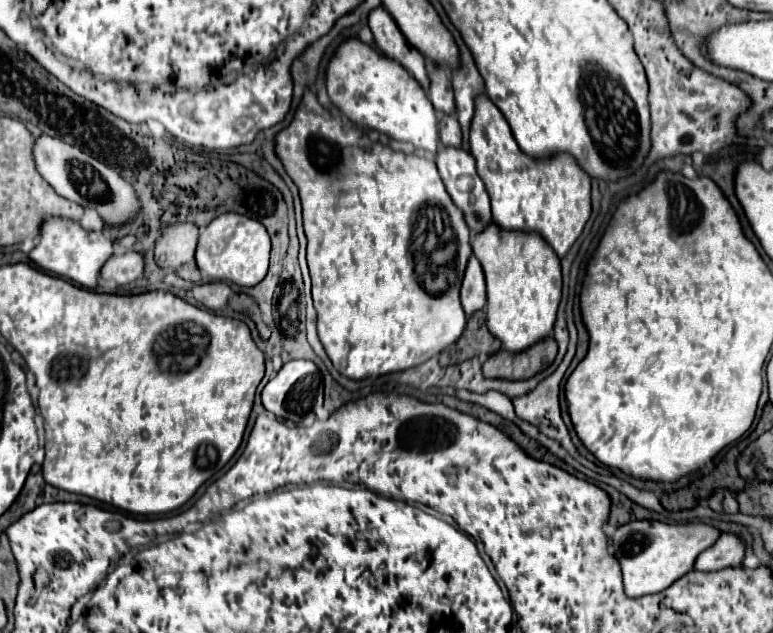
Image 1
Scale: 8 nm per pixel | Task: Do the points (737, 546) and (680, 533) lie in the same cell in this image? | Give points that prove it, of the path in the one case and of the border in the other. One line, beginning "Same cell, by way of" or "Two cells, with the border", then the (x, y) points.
Two cells, with the border (695, 569), (694, 566), (698, 556), (706, 548), (713, 546), (721, 534)

